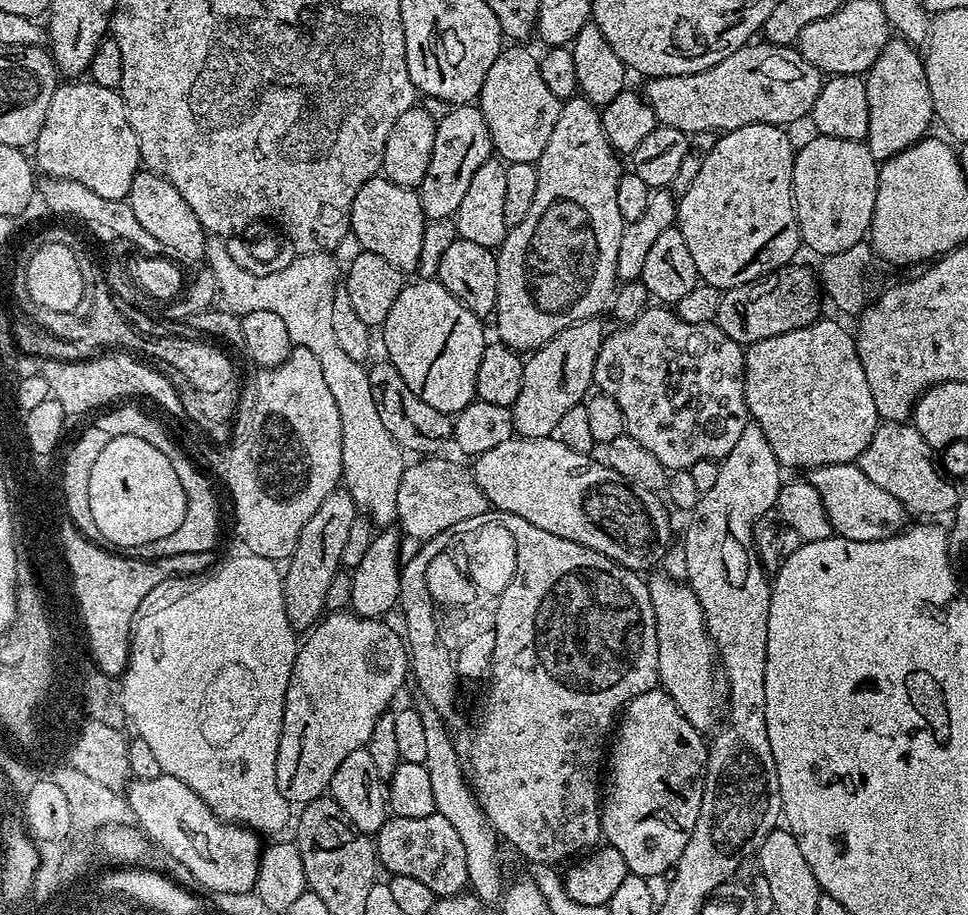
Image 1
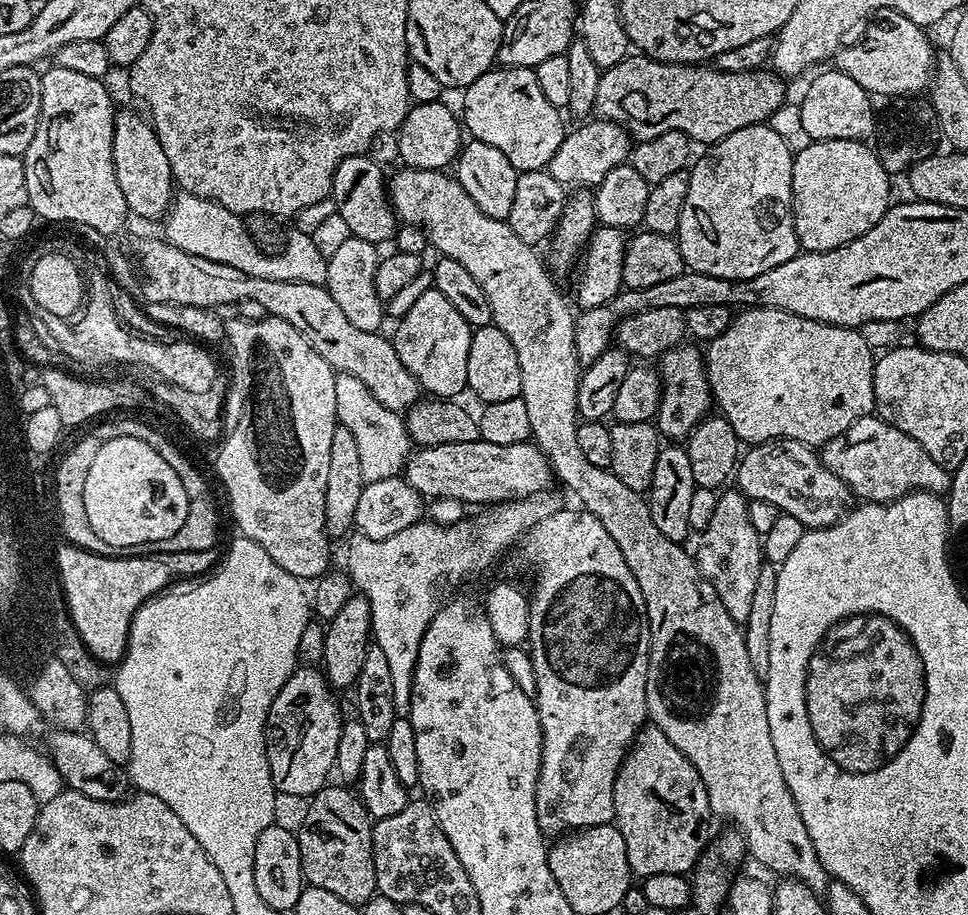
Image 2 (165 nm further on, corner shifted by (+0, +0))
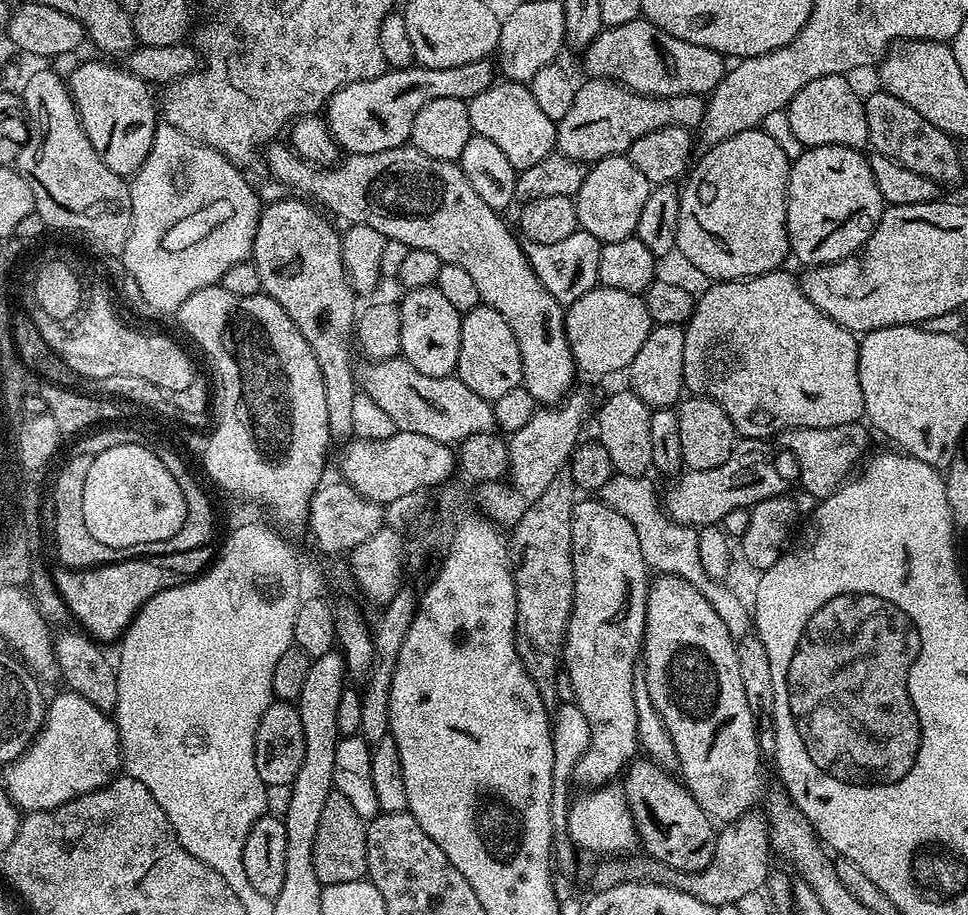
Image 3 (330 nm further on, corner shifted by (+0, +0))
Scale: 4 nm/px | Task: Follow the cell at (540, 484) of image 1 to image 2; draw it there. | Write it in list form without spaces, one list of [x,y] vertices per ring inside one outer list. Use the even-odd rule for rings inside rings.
[[[454,442],[429,448],[417,447],[409,455],[403,479],[424,498],[458,499],[465,506],[495,506],[521,496],[549,491],[554,484],[552,465],[535,443],[494,446],[494,442]]]

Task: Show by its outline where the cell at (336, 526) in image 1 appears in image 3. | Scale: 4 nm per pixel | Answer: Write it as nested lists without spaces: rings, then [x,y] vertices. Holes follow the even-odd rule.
[[[300,198],[292,199],[296,200],[276,200],[269,208],[267,205],[261,211],[250,259],[258,270],[263,295],[274,298],[274,302],[278,302],[278,306],[282,306],[282,310],[290,314],[302,338],[306,338],[306,342],[314,350],[314,358],[318,358],[318,370],[322,370],[322,382],[326,386],[328,425],[333,437],[344,442],[353,435],[354,398],[358,395],[358,376],[354,368],[352,372],[358,293],[352,286],[348,269],[344,266],[344,255],[340,245],[342,236],[338,228],[336,232],[335,226],[331,224],[333,221],[319,207]]]

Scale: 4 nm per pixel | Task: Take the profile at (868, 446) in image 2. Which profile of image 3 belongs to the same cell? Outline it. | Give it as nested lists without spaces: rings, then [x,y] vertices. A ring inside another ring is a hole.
[[[863,423],[843,424],[829,428],[793,428],[787,433],[788,448],[800,475],[800,484],[816,496],[817,501],[834,494],[841,484],[849,479],[852,467],[860,460],[860,455],[868,448],[869,429]]]

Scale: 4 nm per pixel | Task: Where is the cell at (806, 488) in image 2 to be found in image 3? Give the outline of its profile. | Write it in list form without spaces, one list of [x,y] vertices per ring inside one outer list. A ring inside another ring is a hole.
[[[737,443],[736,449],[714,470],[684,470],[675,477],[676,485],[666,496],[666,511],[680,524],[691,524],[699,530],[705,525],[719,525],[726,514],[735,508],[751,509],[766,498],[785,495],[784,480],[772,465],[764,448],[747,448],[747,443]]]

